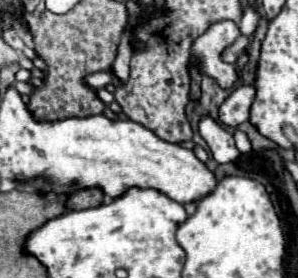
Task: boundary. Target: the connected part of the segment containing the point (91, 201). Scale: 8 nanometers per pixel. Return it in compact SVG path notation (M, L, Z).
M92 188L92 190L76 190L66 202L66 206L70 210L84 210L84 208L96 208L102 202L104 202L104 194L98 192L98 188Z

